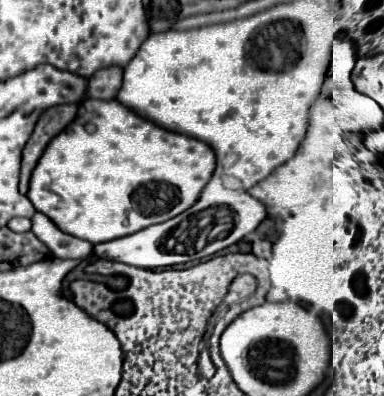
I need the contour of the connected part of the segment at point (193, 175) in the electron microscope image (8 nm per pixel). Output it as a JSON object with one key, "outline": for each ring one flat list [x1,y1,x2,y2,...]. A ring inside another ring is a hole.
{"outline":[[89,98,79,104,77,118,47,144,33,170,27,198,33,202,37,212,49,216,63,232,91,244,103,244,107,240,139,232,147,226,161,224,185,212,199,200,213,172,215,152,205,142,187,134,165,130,151,120,141,118,119,100]]}

